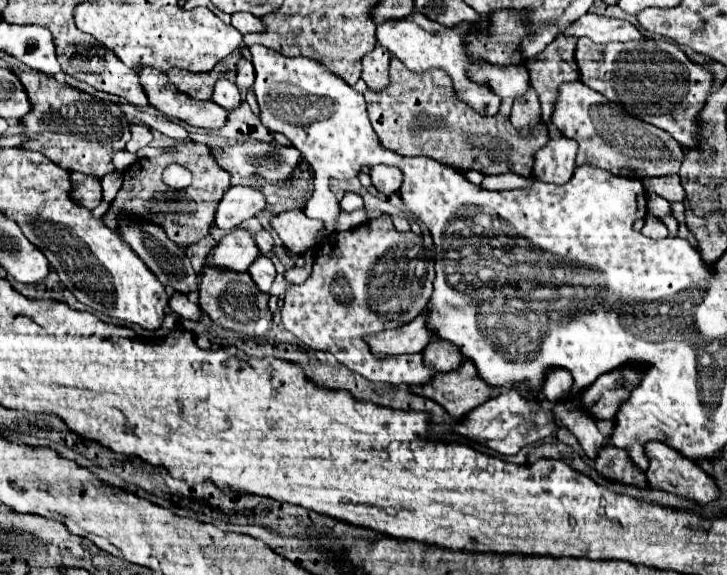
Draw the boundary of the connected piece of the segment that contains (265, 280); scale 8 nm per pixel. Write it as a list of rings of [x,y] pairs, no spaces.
[[[258,257],[258,261],[250,265],[248,273],[260,291],[266,291],[266,293],[270,291],[270,285],[276,277],[276,269],[268,257]]]

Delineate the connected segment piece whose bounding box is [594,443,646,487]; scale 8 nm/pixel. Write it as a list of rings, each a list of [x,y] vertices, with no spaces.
[[[608,443],[602,447],[596,463],[596,471],[600,477],[624,485],[636,485],[636,487],[646,487],[646,477],[642,471],[636,469],[636,465],[630,461],[630,457],[620,451],[610,447]]]

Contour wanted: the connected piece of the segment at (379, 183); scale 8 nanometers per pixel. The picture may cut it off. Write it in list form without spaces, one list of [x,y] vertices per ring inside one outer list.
[[[376,165],[370,169],[370,177],[372,177],[372,185],[386,195],[398,193],[404,175],[400,173],[400,169],[396,167],[386,167],[386,165]]]

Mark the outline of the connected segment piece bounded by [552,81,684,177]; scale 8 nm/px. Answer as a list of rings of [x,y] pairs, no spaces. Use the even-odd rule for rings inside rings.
[[[582,81],[560,85],[552,123],[564,137],[578,143],[578,165],[590,163],[620,177],[668,175],[678,173],[680,169],[684,151],[676,139],[672,139],[662,129],[630,115],[622,105],[608,101]]]

